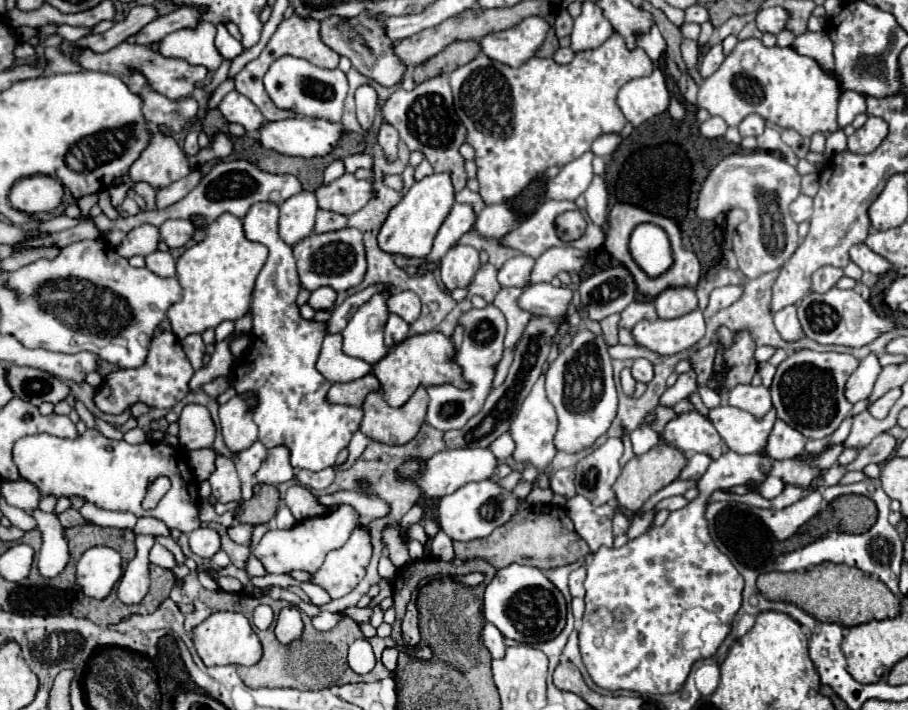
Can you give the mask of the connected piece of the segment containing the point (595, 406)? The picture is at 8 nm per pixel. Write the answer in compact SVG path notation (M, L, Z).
M582 328L574 336L572 344L550 364L546 372L546 396L558 414L558 432L554 436L556 450L568 454L580 452L590 448L608 432L618 412L618 396L610 362L604 338Z

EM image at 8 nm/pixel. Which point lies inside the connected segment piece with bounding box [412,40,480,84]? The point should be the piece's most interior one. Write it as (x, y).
(460, 53)

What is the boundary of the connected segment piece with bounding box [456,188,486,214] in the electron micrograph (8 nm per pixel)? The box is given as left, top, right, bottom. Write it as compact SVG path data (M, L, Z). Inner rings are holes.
M464 188L462 192L458 192L458 194L456 194L456 202L472 206L472 208L474 208L474 214L480 214L480 212L484 210L484 206L486 206L486 204L484 204L484 200L480 198L480 194L470 192L468 188Z

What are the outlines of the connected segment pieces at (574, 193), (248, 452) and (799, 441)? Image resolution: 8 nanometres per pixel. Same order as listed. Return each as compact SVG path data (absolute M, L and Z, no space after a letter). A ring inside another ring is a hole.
M592 152L582 154L570 164L562 166L560 174L550 180L546 188L546 196L550 200L576 200L592 182Z
M258 440L250 448L238 452L234 456L234 464L236 464L236 470L240 474L240 482L242 482L242 496L244 496L242 500L248 500L252 496L252 488L256 484L254 474L260 468L264 456L266 456L266 448Z
M776 420L772 432L768 434L766 442L766 454L774 460L786 460L786 458L796 458L798 454L804 452L806 438L786 424L784 420Z

